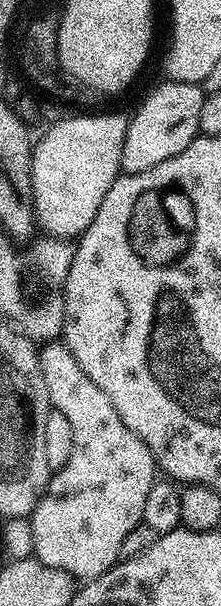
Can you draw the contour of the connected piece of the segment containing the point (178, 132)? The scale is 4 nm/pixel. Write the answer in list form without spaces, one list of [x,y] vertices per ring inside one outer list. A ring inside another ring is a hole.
[[[162,80],[126,122],[122,170],[127,174],[148,172],[148,168],[156,168],[156,164],[164,164],[164,160],[184,152],[184,148],[188,148],[188,144],[199,137],[200,104],[203,97],[201,85],[181,80]]]

